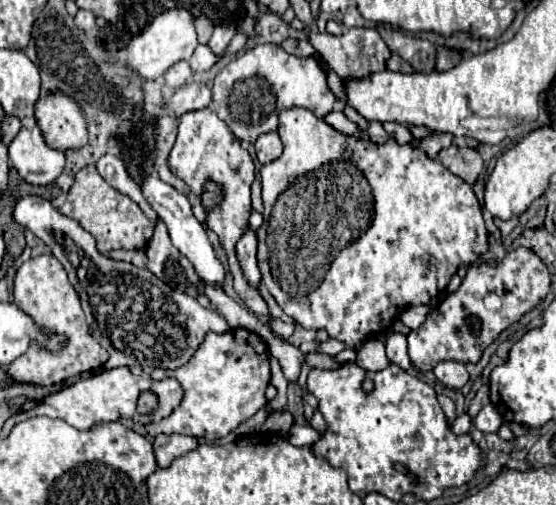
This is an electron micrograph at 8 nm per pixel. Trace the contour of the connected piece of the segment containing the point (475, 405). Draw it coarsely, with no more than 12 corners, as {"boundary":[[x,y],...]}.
{"boundary":[[489,386],[477,390],[469,404],[469,414],[477,416],[485,404],[489,404]]}

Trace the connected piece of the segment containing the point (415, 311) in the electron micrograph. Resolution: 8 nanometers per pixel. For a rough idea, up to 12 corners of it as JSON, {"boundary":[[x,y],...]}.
{"boundary":[[409,306],[401,322],[411,330],[425,322],[431,306]]}

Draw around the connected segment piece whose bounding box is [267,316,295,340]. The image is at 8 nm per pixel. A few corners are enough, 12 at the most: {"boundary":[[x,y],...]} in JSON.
{"boundary":[[269,316],[269,328],[281,340],[293,334],[293,324]]}

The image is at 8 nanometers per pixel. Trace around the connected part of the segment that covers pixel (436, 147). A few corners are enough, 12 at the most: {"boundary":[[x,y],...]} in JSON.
{"boundary":[[433,134],[419,146],[429,158],[437,158],[441,148],[451,146],[455,136]]}

